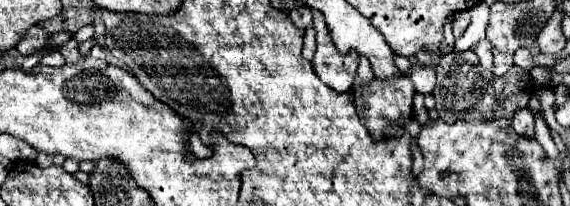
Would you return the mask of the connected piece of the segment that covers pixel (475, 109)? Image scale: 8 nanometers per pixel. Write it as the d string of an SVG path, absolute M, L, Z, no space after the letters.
M473 50L443 54L439 58L435 72L437 72L437 86L433 96L437 102L437 112L439 112L439 118L449 124L457 120L471 122L471 120L513 118L517 106L519 108L527 106L534 87L530 73L517 65L514 65L505 76L495 76L483 70Z

